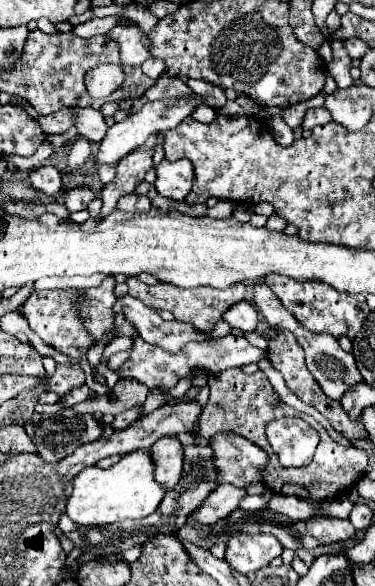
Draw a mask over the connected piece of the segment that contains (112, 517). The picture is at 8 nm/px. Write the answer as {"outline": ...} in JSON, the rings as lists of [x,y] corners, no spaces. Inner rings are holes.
{"outline":[[[132,451],[124,455],[116,465],[100,469],[92,465],[74,479],[74,493],[68,499],[66,513],[76,525],[98,527],[110,525],[122,519],[142,519],[156,511],[164,497],[164,489],[154,481],[154,465],[150,451]]]}

